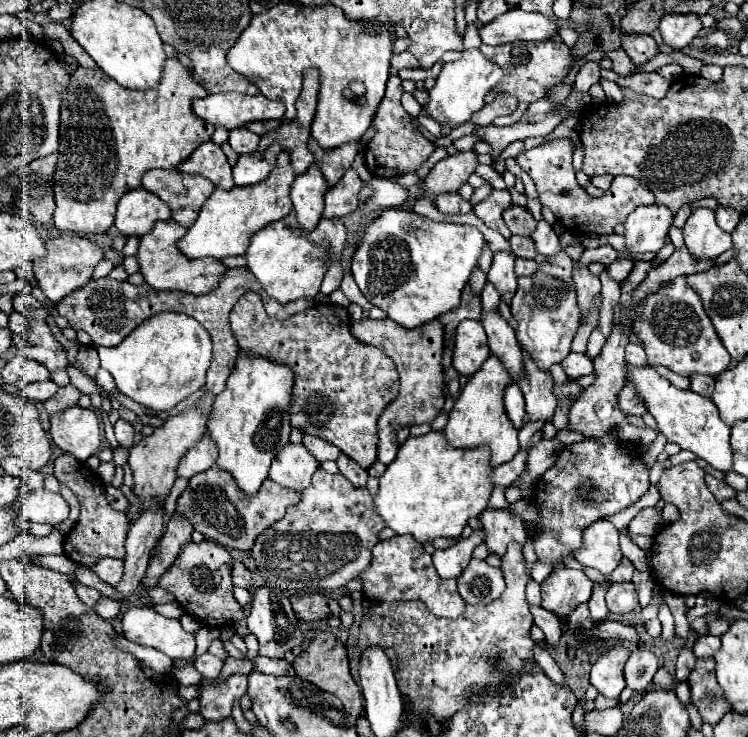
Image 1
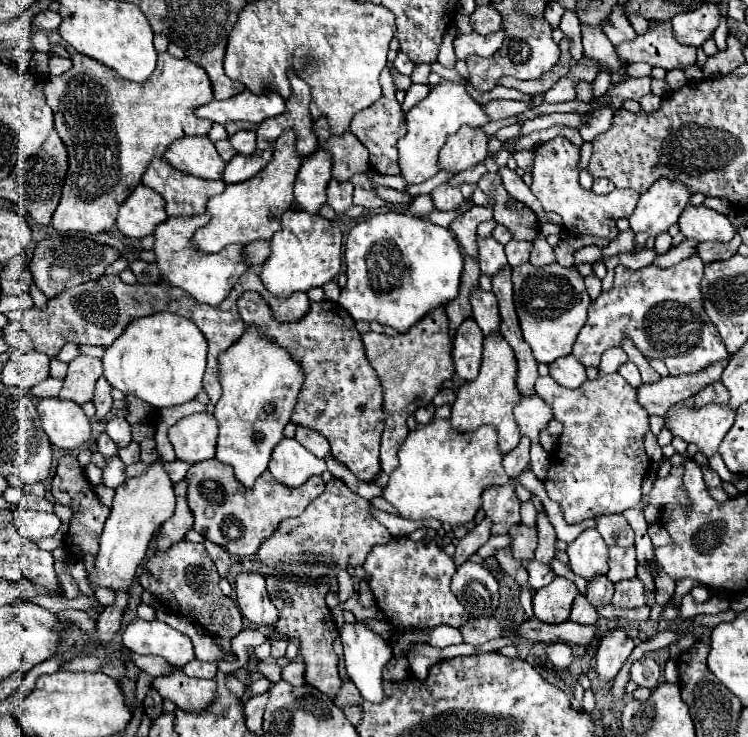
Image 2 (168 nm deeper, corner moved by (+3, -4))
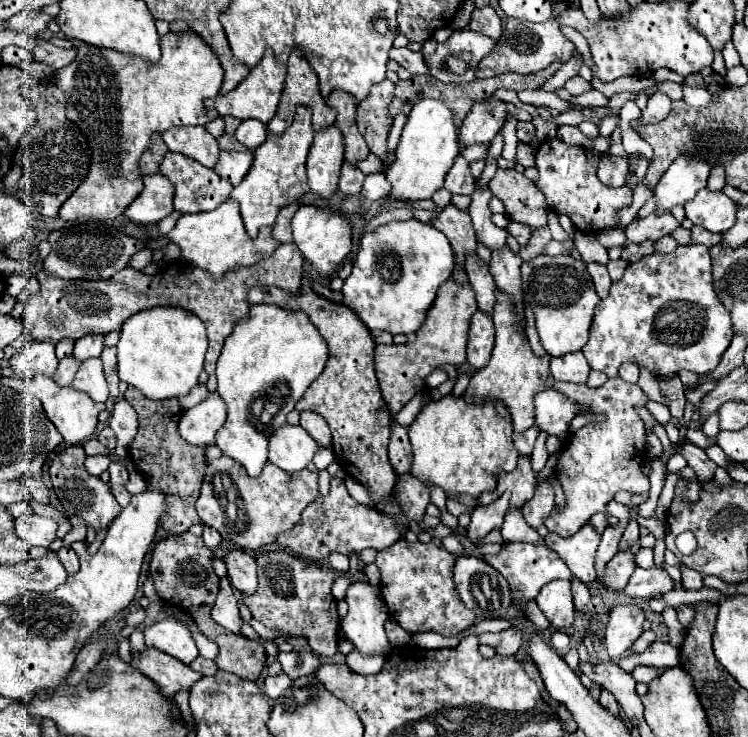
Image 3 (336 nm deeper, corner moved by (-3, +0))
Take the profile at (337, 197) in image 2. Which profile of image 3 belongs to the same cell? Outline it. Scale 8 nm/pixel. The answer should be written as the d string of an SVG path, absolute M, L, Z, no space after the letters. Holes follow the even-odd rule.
M344 163L340 173L340 193L358 195L362 191L362 183L364 183L364 173L358 167Z

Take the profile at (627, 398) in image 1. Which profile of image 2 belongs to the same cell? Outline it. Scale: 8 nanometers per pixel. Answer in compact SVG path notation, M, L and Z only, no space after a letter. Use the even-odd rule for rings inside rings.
M726 357L718 363L712 363L710 367L706 367L704 371L698 371L694 375L664 377L652 385L640 385L638 403L642 403L642 407L648 411L648 415L666 415L670 407L694 397L704 387L720 381L720 375L726 369L728 359L730 357Z

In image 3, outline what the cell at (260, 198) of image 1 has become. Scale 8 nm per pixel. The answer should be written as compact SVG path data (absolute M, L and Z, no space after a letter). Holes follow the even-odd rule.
M298 105L292 125L280 137L268 135L268 139L254 149L254 163L248 175L242 179L240 185L232 189L230 199L240 203L244 229L252 239L258 235L260 227L274 225L280 207L290 205L292 201L300 199L304 193L310 191L306 183L306 157L314 137L310 115L312 113L306 107Z

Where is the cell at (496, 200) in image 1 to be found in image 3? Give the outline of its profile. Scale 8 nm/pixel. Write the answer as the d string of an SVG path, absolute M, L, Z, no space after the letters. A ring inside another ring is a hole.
M510 221L508 223L508 227L506 227L506 231L520 243L520 245L526 245L528 243L528 239L530 239L530 229L526 227L526 225L522 225L522 223L516 223L516 221Z

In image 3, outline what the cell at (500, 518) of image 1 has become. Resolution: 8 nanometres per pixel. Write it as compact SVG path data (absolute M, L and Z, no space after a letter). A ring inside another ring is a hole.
M520 457L518 467L512 473L502 473L498 477L496 493L502 495L504 491L510 491L512 493L510 511L514 511L520 509L528 499L532 499L534 489L536 489L536 473L530 467L530 459Z

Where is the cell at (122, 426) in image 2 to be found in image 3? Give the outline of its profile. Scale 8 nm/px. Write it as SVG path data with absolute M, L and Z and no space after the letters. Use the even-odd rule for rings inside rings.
M118 399L116 401L114 411L112 411L112 417L108 421L108 427L116 433L116 441L118 441L114 453L118 457L124 457L126 459L128 447L130 447L132 439L138 433L138 417L136 417L136 411L126 403L126 399Z

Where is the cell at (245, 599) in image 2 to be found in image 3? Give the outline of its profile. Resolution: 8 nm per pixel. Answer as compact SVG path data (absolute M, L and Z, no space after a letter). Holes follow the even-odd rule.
M230 551L224 557L224 563L228 569L228 579L234 585L234 589L242 591L244 595L254 595L254 591L258 589L258 571L254 557L242 551Z

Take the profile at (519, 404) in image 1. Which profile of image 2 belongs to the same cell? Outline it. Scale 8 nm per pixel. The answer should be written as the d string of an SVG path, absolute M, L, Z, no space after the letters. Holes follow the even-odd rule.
M538 395L522 397L520 403L514 407L514 417L522 435L530 437L532 441L538 441L540 431L546 429L548 423L554 419L550 405L542 401Z

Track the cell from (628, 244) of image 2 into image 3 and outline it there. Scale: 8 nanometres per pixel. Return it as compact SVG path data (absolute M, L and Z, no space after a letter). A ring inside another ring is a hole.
M650 213L644 219L634 219L626 227L626 241L634 243L634 245L640 245L640 243L644 243L648 239L656 241L656 239L668 235L670 231L674 231L676 227L678 227L678 223L676 223L676 219L670 213L660 215L660 217Z

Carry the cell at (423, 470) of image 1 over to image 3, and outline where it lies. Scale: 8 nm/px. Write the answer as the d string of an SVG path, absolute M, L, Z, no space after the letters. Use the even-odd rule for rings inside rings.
M452 395L442 397L440 401L430 401L414 423L408 427L412 443L412 469L410 473L422 483L432 483L444 489L448 499L460 499L456 495L480 497L484 491L494 491L498 475L502 471L514 471L518 461L518 451L512 445L512 421L508 411L500 403L484 403L482 407L468 405L462 397L454 399Z

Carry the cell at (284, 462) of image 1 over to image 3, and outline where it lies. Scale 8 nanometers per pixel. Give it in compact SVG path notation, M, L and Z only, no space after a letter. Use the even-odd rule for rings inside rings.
M286 423L270 437L268 461L288 473L298 473L306 469L318 449L320 445L300 425Z

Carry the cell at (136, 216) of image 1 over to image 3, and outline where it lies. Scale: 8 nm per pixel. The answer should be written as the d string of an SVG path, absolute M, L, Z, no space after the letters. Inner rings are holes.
M160 173L146 175L142 193L130 203L130 207L124 211L124 215L136 225L158 223L164 217L172 215L172 211L174 211L172 197L174 197L172 183L164 175L160 175Z

